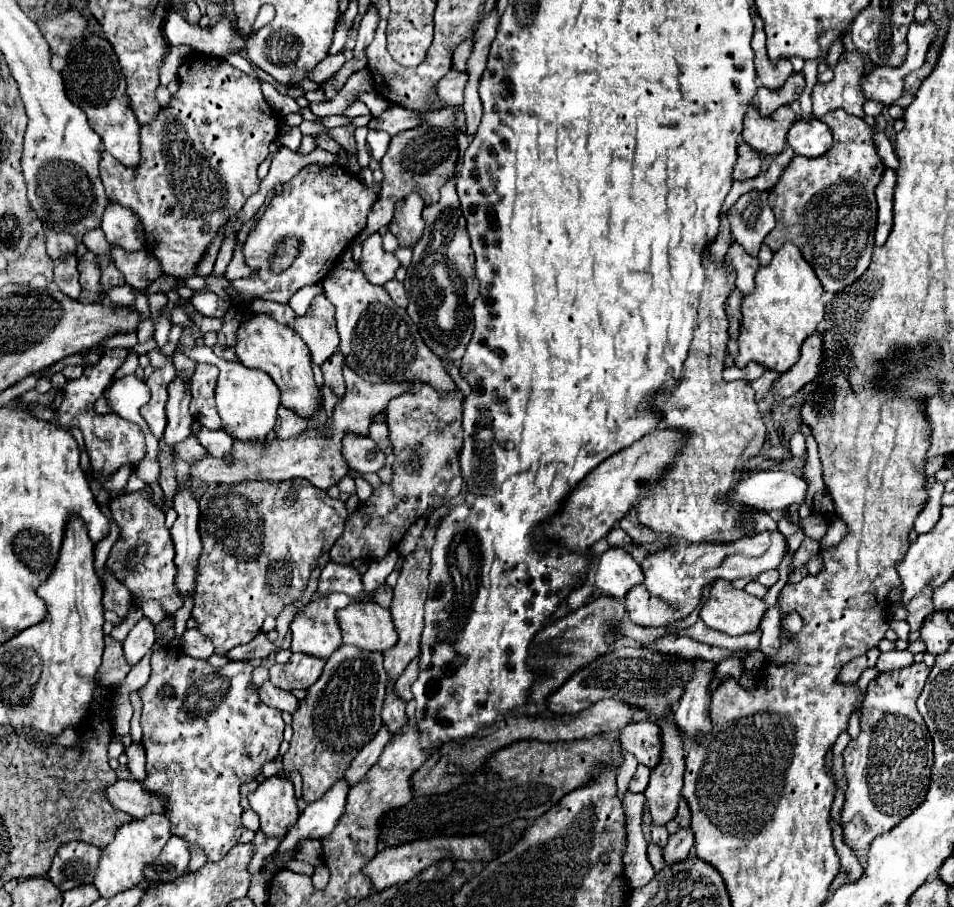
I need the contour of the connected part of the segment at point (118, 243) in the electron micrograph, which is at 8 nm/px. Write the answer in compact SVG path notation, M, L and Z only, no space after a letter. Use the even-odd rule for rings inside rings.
M110 201L110 209L106 209L106 213L102 215L102 231L114 247L124 249L126 253L140 251L146 241L138 217L134 217L130 209L120 207L118 203L112 201Z

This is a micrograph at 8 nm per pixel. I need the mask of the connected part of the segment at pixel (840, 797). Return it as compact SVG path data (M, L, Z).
M836 790L835 798L831 807L831 817L841 826L841 810L845 801L844 794L840 790Z

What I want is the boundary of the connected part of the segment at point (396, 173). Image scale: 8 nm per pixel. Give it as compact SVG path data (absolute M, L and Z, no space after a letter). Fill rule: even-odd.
M408 129L392 137L390 147L386 155L382 157L382 171L384 171L384 181L382 181L382 191L380 199L374 203L372 211L368 213L368 223L364 231L360 231L358 239L360 243L366 241L368 235L376 233L382 225L388 225L392 221L392 205L394 201L418 193L426 205L432 205L440 197L440 187L448 183L450 177L454 177L454 169L458 165L458 143L456 143L456 133L452 129Z

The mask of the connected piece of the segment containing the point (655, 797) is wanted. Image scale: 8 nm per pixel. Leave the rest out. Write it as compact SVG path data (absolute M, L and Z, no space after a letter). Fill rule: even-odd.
M658 721L662 725L662 765L652 771L650 785L644 791L654 825L664 827L676 817L678 803L682 799L682 775L684 775L684 747L682 737L668 721Z

